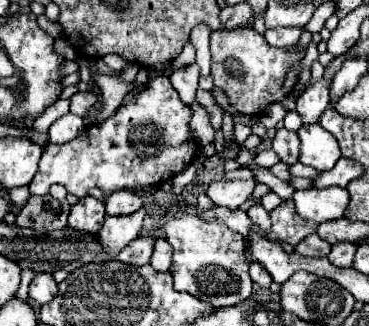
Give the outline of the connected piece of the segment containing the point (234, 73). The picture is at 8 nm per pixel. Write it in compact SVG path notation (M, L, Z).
M254 28L216 30L210 38L212 50L212 78L214 86L224 90L230 106L242 114L258 116L272 102L280 102L296 84L300 74L298 54L288 54L286 48L274 48Z

